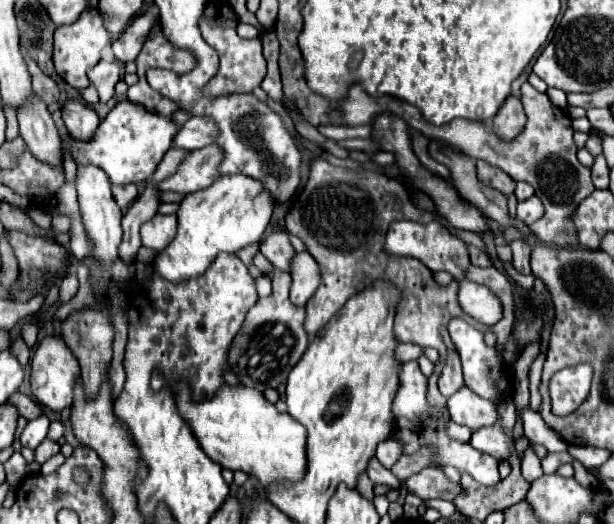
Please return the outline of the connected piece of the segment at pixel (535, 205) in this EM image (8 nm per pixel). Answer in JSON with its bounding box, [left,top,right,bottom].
[518,196,544,226]

